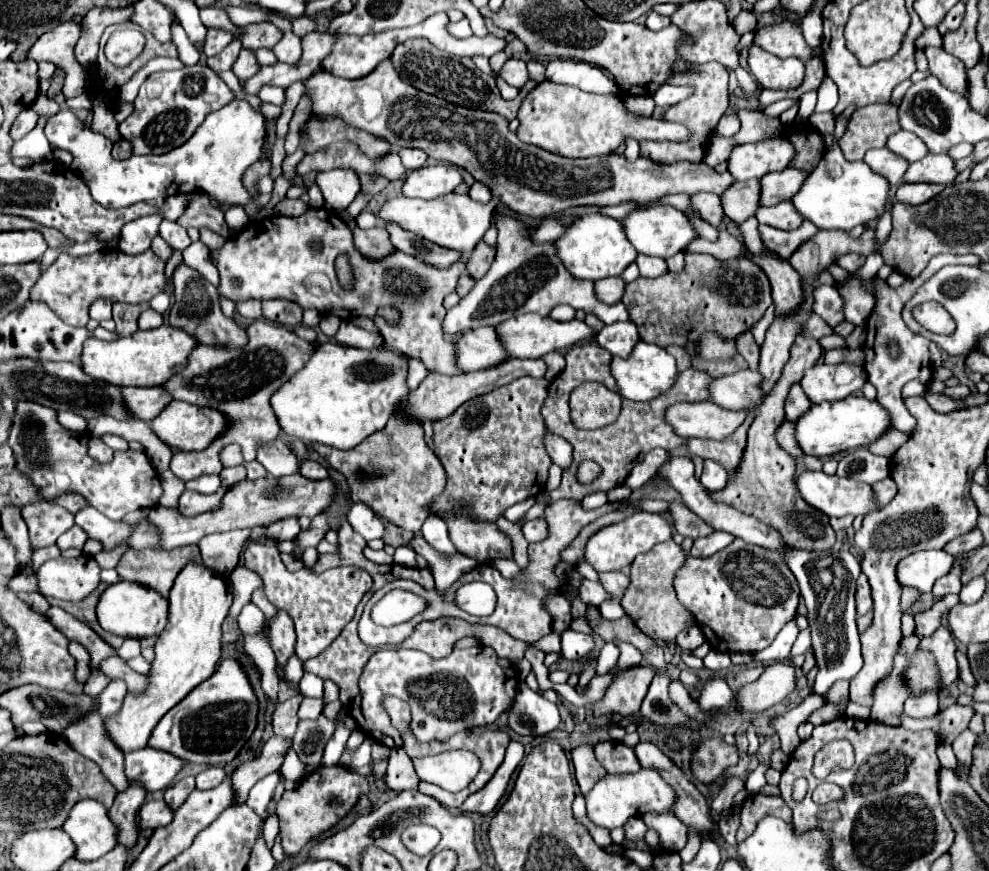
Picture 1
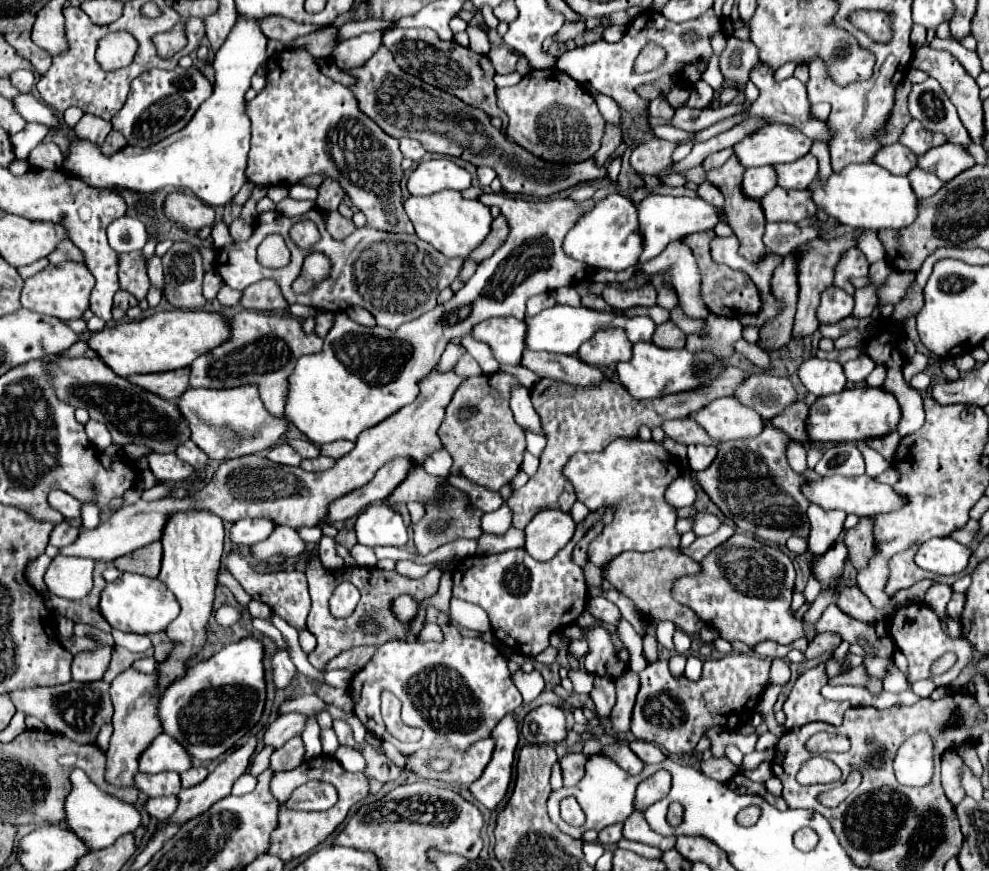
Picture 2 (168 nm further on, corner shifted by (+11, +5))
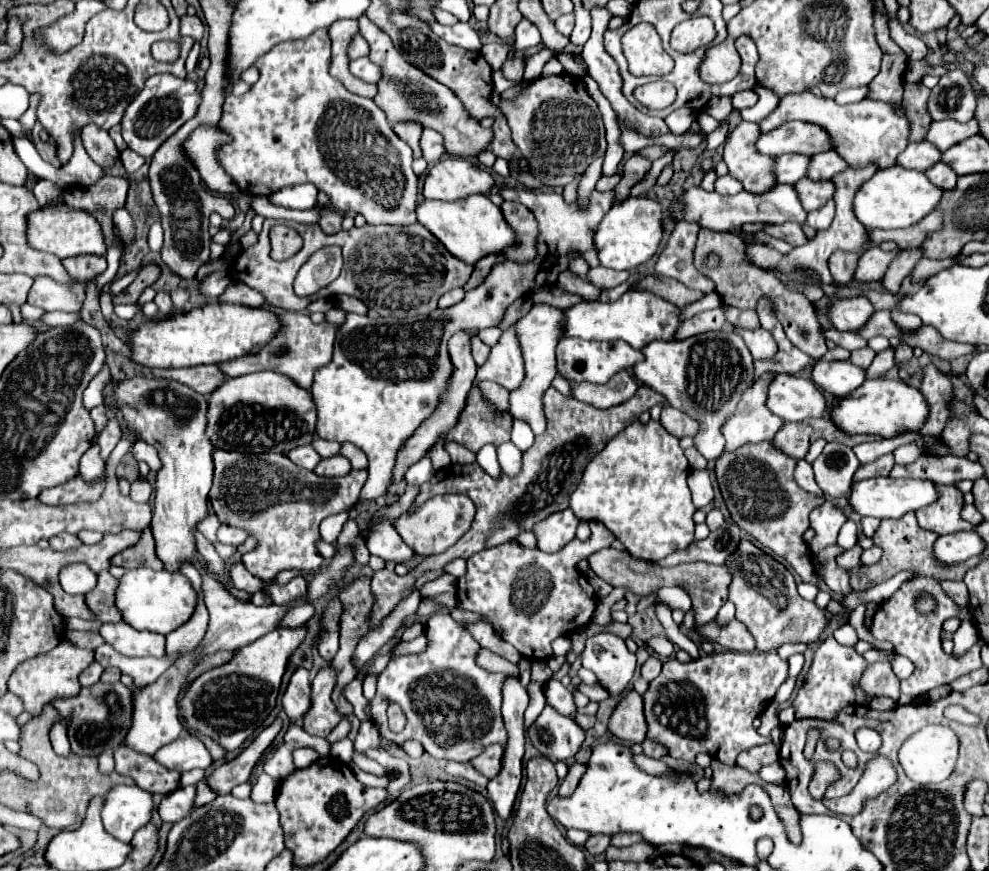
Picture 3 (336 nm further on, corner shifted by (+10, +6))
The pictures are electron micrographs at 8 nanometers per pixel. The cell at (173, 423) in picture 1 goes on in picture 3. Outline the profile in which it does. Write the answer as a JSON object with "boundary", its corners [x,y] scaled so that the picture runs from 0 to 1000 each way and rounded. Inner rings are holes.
{"boundary":[[[277,426],[253,428],[241,435],[229,435],[224,444],[218,444],[210,456],[210,472],[208,472],[208,502],[214,506],[218,515],[226,518],[245,518],[245,520],[291,520],[303,511],[311,511],[317,502],[320,488],[320,467],[315,460],[313,449],[301,444],[295,435],[281,431]]]}

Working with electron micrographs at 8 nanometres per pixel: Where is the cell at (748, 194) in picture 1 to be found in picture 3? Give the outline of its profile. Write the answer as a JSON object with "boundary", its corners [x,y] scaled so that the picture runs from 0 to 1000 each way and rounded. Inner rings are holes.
{"boundary":[[[791,178],[783,183],[785,210],[805,210],[815,201],[817,180],[815,178]]]}

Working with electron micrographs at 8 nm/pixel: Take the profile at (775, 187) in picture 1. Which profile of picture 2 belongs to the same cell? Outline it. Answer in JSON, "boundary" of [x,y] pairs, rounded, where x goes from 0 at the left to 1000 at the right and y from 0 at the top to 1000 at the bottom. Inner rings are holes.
{"boundary":[[[822,177],[812,179],[810,184],[798,186],[798,188],[786,188],[788,200],[788,214],[792,216],[802,216],[802,218],[814,218],[820,214],[820,209],[826,204],[828,197],[828,186]]]}

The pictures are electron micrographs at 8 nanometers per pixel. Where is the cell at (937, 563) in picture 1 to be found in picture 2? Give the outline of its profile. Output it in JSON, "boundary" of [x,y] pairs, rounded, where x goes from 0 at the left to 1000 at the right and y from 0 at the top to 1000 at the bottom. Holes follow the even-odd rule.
{"boundary":[[[941,618],[931,625],[925,648],[943,659],[970,659],[978,652],[982,631],[964,618]]]}

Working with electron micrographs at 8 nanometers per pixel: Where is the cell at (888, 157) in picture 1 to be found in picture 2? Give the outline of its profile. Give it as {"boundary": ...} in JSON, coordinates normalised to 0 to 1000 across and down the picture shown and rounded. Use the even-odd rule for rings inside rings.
{"boundary":[[[903,165],[903,168],[891,170],[885,188],[911,202],[911,200],[919,200],[923,193],[927,193],[927,179],[913,165]]]}

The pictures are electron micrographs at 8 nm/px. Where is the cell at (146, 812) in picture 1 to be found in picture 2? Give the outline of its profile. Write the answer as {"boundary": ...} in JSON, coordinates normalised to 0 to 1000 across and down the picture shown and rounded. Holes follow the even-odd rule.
{"boundary":[[[163,914],[163,916],[151,916],[151,921],[147,923],[147,930],[161,941],[169,941],[175,937],[179,925],[181,925],[179,914]]]}

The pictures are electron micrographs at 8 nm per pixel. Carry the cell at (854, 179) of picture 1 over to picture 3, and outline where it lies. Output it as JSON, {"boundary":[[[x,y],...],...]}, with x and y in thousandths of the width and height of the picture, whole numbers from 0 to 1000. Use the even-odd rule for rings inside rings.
{"boundary":[[[914,192],[888,194],[863,224],[863,247],[876,263],[914,263],[932,254],[950,231],[952,217],[942,212],[934,199]]]}

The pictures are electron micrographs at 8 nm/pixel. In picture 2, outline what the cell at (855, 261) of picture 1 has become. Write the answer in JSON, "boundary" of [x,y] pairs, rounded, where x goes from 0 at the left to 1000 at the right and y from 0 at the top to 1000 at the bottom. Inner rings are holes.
{"boundary":[[[862,285],[862,289],[858,289],[858,294],[854,294],[854,299],[850,299],[850,303],[846,303],[844,326],[848,331],[852,331],[854,335],[862,338],[865,328],[860,326],[860,319],[871,319],[877,315],[879,315],[879,301],[877,301],[875,292],[869,285]]]}

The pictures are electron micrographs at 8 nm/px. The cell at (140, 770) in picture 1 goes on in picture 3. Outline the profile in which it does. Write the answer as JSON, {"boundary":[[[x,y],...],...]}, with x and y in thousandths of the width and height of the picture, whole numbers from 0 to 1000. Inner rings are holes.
{"boundary":[[[186,842],[176,853],[170,853],[168,858],[162,858],[156,865],[156,871],[164,876],[166,881],[178,883],[180,887],[192,885],[192,883],[210,883],[214,878],[214,869],[208,862],[206,853],[202,848],[196,848],[194,844]]]}

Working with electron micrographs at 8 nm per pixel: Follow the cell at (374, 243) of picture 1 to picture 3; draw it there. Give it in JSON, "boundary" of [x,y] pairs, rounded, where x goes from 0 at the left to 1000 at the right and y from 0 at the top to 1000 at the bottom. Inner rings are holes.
{"boundary":[[[324,235],[322,240],[324,240],[324,254],[322,254],[322,258],[326,261],[326,265],[332,268],[332,270],[342,268],[346,263],[346,245],[338,242],[334,238],[328,238],[328,235]]]}

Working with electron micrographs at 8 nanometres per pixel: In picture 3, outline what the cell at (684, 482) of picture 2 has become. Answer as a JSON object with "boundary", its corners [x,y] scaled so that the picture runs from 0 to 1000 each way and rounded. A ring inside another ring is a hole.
{"boundary":[[[700,541],[696,545],[696,559],[700,566],[700,577],[704,580],[704,584],[714,582],[720,573],[722,573],[722,564],[720,564],[720,552],[716,541]]]}

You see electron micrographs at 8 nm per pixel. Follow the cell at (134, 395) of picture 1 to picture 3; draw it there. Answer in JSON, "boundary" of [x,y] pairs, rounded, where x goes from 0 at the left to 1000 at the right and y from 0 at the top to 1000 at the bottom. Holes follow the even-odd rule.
{"boundary":[[[198,419],[186,424],[154,424],[158,435],[176,435],[180,440],[188,440],[194,449],[202,454],[212,454],[222,440],[226,440],[226,431],[220,426],[218,419]]]}

